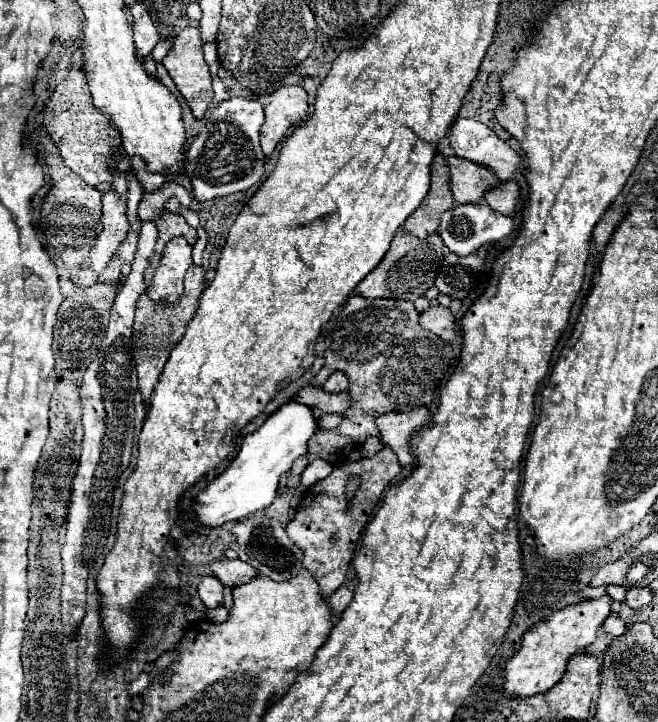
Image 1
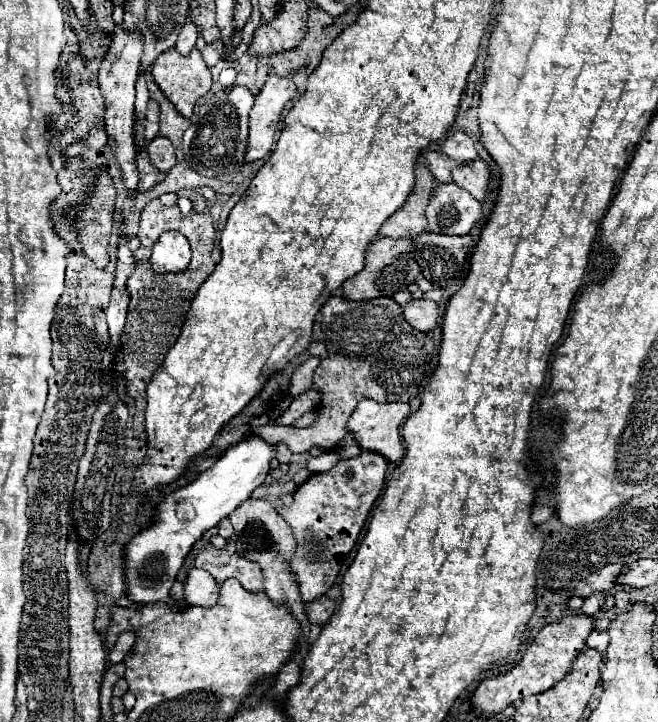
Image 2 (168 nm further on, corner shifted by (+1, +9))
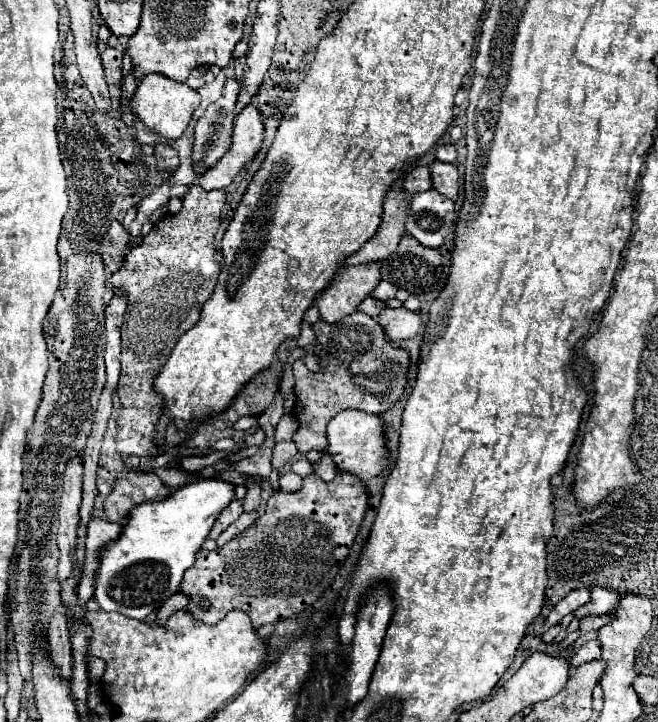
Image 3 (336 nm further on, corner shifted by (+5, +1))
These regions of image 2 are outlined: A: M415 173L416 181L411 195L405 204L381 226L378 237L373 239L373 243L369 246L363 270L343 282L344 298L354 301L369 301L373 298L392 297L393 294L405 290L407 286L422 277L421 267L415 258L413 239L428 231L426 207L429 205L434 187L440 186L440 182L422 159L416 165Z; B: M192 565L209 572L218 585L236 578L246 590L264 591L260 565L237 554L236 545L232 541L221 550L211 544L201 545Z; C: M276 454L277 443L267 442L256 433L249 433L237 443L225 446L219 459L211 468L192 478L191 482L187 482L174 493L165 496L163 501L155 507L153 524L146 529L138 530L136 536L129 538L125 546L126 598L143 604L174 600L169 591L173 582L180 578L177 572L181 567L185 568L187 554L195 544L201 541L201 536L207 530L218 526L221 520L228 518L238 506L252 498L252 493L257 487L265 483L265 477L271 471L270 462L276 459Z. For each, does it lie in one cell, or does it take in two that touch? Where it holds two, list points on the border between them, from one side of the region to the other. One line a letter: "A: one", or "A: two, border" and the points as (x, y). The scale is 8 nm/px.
A: two, border (379, 234), (394, 238), (408, 237), (412, 239)
B: one
C: one

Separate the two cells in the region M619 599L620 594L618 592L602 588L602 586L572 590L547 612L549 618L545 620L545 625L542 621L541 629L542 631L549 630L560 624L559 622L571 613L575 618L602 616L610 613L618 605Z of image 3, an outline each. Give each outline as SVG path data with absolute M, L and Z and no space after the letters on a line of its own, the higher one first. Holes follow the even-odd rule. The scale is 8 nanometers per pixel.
M595 586L590 589L589 602L577 608L573 616L575 618L602 616L613 611L614 607L618 605L619 599L618 592L602 588L602 586Z
M584 587L580 588L580 590L572 590L569 594L566 594L554 608L547 612L549 618L545 620L545 625L542 621L542 631L547 631L553 626L560 624L559 622L561 622L565 616L574 613L577 608L587 604L589 598L590 589Z

